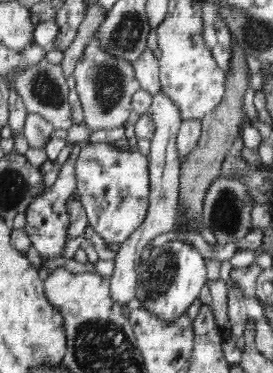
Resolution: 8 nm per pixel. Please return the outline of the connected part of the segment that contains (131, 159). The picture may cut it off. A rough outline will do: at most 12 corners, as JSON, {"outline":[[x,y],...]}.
{"outline":[[83,145],[75,163],[88,224],[122,244],[150,208],[137,147]]}

